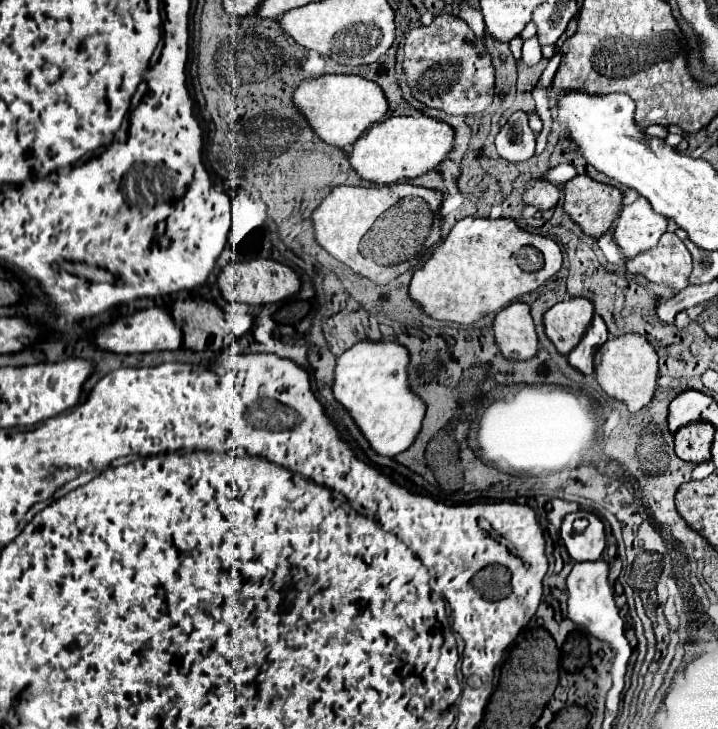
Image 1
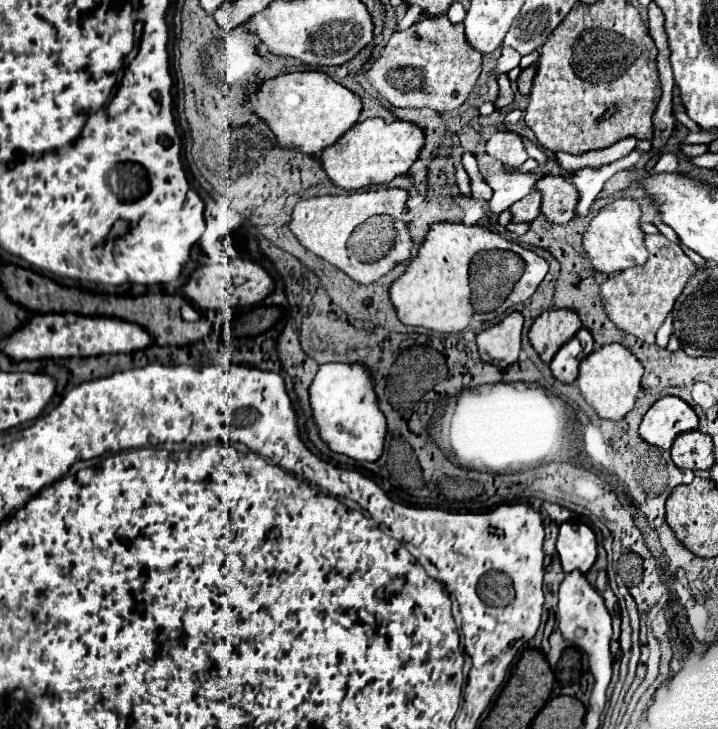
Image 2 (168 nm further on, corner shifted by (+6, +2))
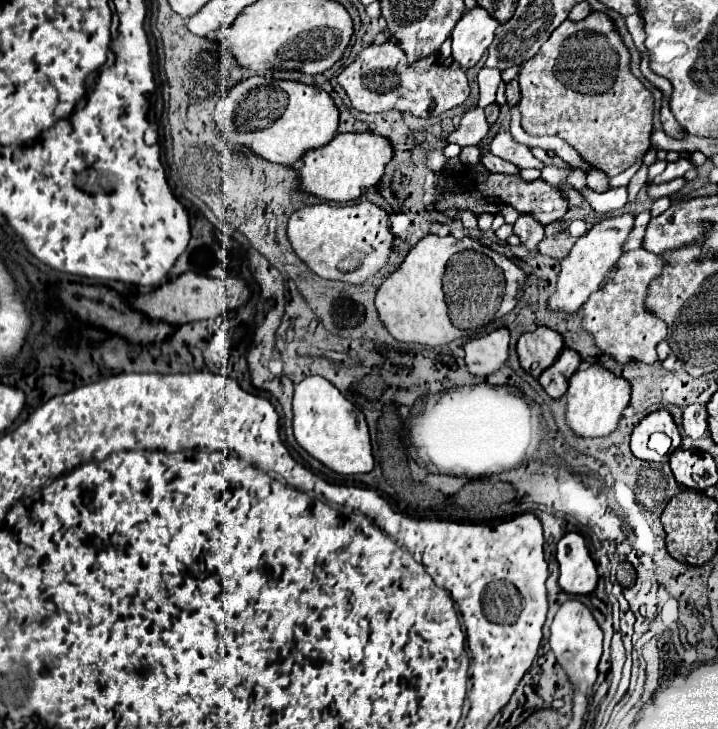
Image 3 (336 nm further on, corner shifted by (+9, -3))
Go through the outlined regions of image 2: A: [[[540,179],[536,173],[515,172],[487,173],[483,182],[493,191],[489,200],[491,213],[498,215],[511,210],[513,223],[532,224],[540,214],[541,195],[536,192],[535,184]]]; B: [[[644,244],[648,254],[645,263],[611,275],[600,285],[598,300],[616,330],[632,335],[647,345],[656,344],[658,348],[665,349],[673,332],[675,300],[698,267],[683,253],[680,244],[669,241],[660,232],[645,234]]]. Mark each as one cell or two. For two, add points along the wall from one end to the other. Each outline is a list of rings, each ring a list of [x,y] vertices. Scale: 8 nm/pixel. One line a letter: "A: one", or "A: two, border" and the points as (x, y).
A: two, border (535, 190), (531, 190), (517, 200), (510, 208)
B: two, border (671, 314), (656, 331), (655, 343)

